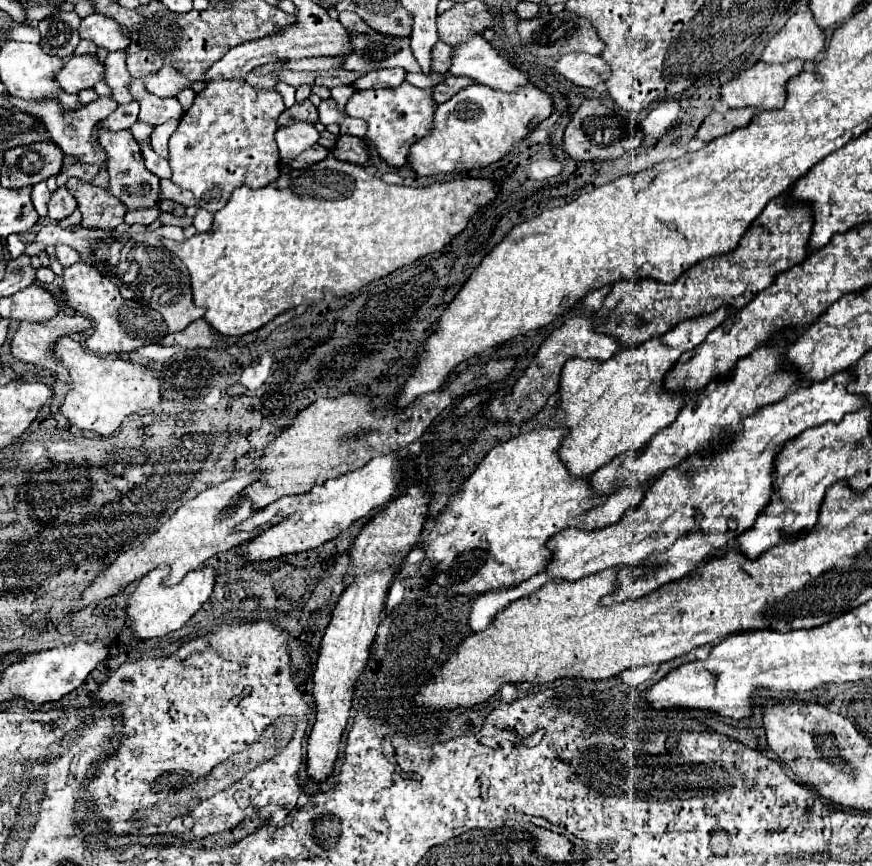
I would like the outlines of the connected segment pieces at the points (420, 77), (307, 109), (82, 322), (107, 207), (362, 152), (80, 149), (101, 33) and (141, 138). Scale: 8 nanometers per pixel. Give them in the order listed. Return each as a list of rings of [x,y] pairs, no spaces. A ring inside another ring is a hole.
[[[407,73],[407,81],[415,87],[433,87],[437,81],[441,81],[439,75],[425,75],[425,73]]]
[[[305,101],[301,105],[293,105],[289,109],[285,109],[279,117],[279,127],[283,125],[291,125],[291,123],[311,123],[315,125],[319,121],[319,113],[317,113],[317,107],[313,107],[311,101]]]
[[[59,315],[49,323],[21,323],[11,341],[11,353],[25,363],[47,367],[55,375],[63,375],[65,381],[69,381],[67,369],[53,353],[53,343],[61,337],[83,333],[89,327],[91,321],[83,315]]]
[[[69,179],[67,189],[75,197],[79,211],[83,213],[83,227],[113,231],[123,223],[127,211],[125,207],[121,207],[121,203],[117,203],[117,199],[113,199],[113,195],[109,195],[107,189],[95,187],[81,179]]]
[[[341,135],[335,149],[333,149],[333,157],[341,159],[341,161],[365,165],[369,159],[367,141],[359,139],[359,137],[351,137],[351,135]]]
[[[109,96],[100,97],[98,100],[81,107],[81,111],[71,111],[69,117],[65,117],[61,111],[59,111],[59,105],[53,103],[53,101],[45,101],[45,105],[41,103],[29,103],[29,101],[21,101],[17,97],[9,97],[11,103],[19,109],[19,111],[25,111],[25,109],[33,109],[35,115],[41,115],[49,127],[49,133],[53,135],[53,141],[63,149],[65,155],[73,155],[75,159],[79,157],[81,163],[95,163],[95,165],[105,165],[105,151],[101,147],[95,149],[95,145],[91,143],[91,131],[98,122],[104,120],[118,107],[115,102]]]
[[[93,13],[81,21],[81,39],[93,41],[107,51],[121,51],[129,47],[129,33],[113,19]]]
[[[137,121],[137,123],[131,127],[131,133],[133,133],[133,137],[137,139],[137,143],[141,143],[141,149],[143,149],[143,147],[149,147],[149,145],[145,143],[145,139],[151,135],[151,131],[153,131],[153,125],[147,125],[147,123],[141,123],[141,121]]]

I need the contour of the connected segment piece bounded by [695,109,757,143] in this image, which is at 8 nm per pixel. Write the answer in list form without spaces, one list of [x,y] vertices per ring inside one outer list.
[[[729,109],[725,113],[709,113],[705,117],[705,121],[701,123],[699,131],[695,133],[695,137],[709,143],[709,141],[713,141],[713,139],[737,129],[737,127],[749,125],[749,121],[753,119],[755,113],[757,111],[729,111]]]

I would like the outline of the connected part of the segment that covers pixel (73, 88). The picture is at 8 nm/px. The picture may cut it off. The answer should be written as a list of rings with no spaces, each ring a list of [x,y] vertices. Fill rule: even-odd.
[[[81,55],[71,57],[65,67],[57,73],[57,83],[67,93],[79,93],[83,89],[91,89],[105,77],[105,65],[97,59],[97,55]]]

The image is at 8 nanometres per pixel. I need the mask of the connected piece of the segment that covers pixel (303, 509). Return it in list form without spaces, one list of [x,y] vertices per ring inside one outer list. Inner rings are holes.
[[[393,453],[371,459],[363,469],[329,479],[325,485],[313,487],[309,495],[291,495],[279,501],[279,523],[265,529],[257,537],[241,545],[241,555],[251,563],[263,563],[289,553],[315,549],[329,539],[335,539],[353,521],[369,515],[369,511],[383,507],[391,501],[397,483],[401,481],[401,467],[395,463]]]

